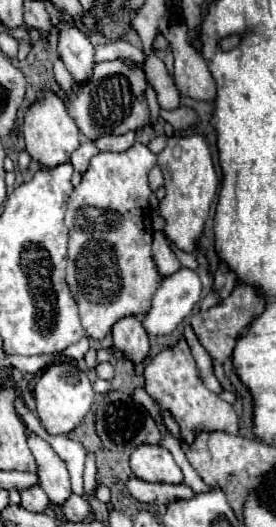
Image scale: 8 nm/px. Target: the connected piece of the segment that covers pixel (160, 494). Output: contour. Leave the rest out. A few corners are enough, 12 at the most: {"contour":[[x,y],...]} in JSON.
{"contour":[[129,479],[131,497],[143,503],[169,505],[197,495],[185,483],[147,483]]}

